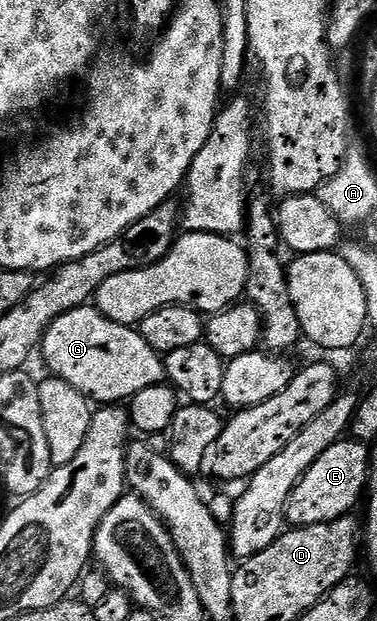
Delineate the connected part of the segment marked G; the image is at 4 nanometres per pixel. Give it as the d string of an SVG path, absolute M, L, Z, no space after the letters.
M94 305L77 307L52 321L50 328L42 334L41 355L43 361L50 366L51 376L68 381L68 385L80 389L87 399L98 405L125 404L136 393L140 393L140 389L148 389L166 379L163 356L156 349L152 349L148 341L144 341L141 330L126 327L104 317Z

